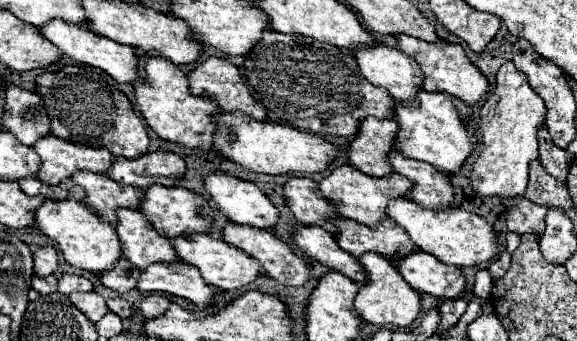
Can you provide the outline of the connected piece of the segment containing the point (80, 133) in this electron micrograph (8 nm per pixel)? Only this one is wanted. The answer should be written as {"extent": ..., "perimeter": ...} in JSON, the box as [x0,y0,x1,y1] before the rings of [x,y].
{"extent":[37,65,149,159],"perimeter":[[[67,65],[59,71],[45,71],[37,79],[37,93],[51,113],[55,137],[77,145],[105,147],[125,159],[137,159],[147,153],[149,135],[143,119],[135,115],[131,101],[115,87],[107,73],[87,65]]]}

